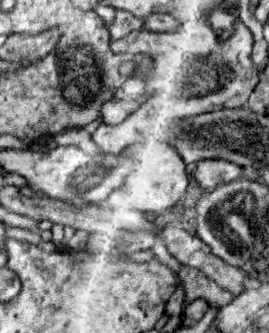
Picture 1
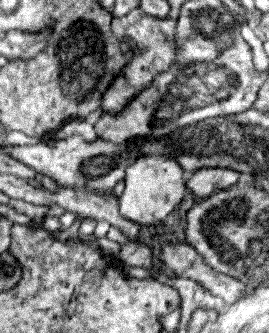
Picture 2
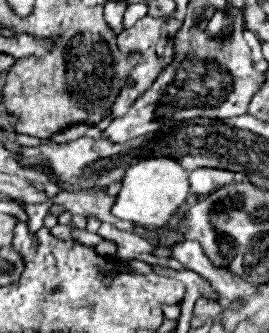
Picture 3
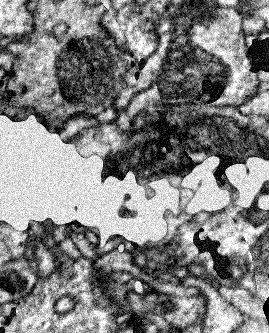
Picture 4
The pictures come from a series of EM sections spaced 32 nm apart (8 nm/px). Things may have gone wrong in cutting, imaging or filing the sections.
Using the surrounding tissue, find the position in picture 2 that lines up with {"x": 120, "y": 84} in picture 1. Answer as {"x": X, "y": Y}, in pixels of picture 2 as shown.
{"x": 119, "y": 67}

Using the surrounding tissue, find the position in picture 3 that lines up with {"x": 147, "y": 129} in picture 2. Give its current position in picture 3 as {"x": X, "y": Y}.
{"x": 146, "y": 127}

